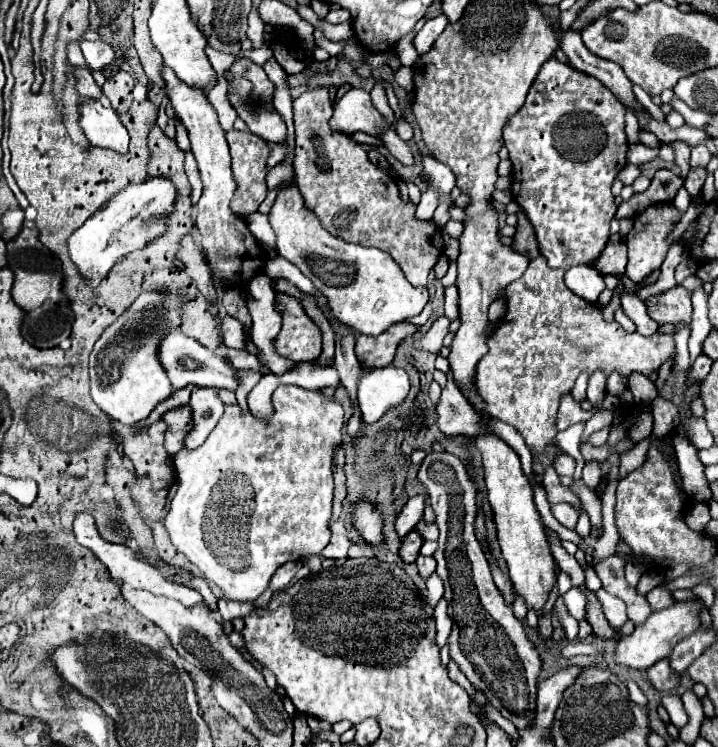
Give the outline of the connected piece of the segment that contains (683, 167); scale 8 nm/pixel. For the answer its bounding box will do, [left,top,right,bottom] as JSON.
[666,141,691,180]

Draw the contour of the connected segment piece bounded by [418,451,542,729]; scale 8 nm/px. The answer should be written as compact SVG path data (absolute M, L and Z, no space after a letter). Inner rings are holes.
M428 451L420 471L418 479L424 483L432 509L436 513L436 525L440 527L440 537L438 537L438 549L434 553L434 559L438 561L436 573L442 577L444 587L446 587L446 601L448 601L448 615L452 617L452 635L448 639L450 643L450 655L458 663L458 667L464 671L468 681L480 689L490 705L502 713L508 721L516 725L516 729L526 729L532 725L534 715L536 715L536 685L538 685L538 675L542 669L540 655L534 647L534 643L526 637L526 631L522 623L514 617L512 607L506 605L504 597L498 593L498 587L492 579L492 567L490 561L486 559L486 553L482 549L482 543L476 539L476 495L478 489L474 481L470 479L464 463L450 453L440 453L440 451Z

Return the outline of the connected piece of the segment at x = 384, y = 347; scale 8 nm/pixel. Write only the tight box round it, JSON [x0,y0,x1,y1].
[356,321,420,371]

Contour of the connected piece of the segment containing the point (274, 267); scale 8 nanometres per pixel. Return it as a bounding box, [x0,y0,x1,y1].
[262,254,322,295]

